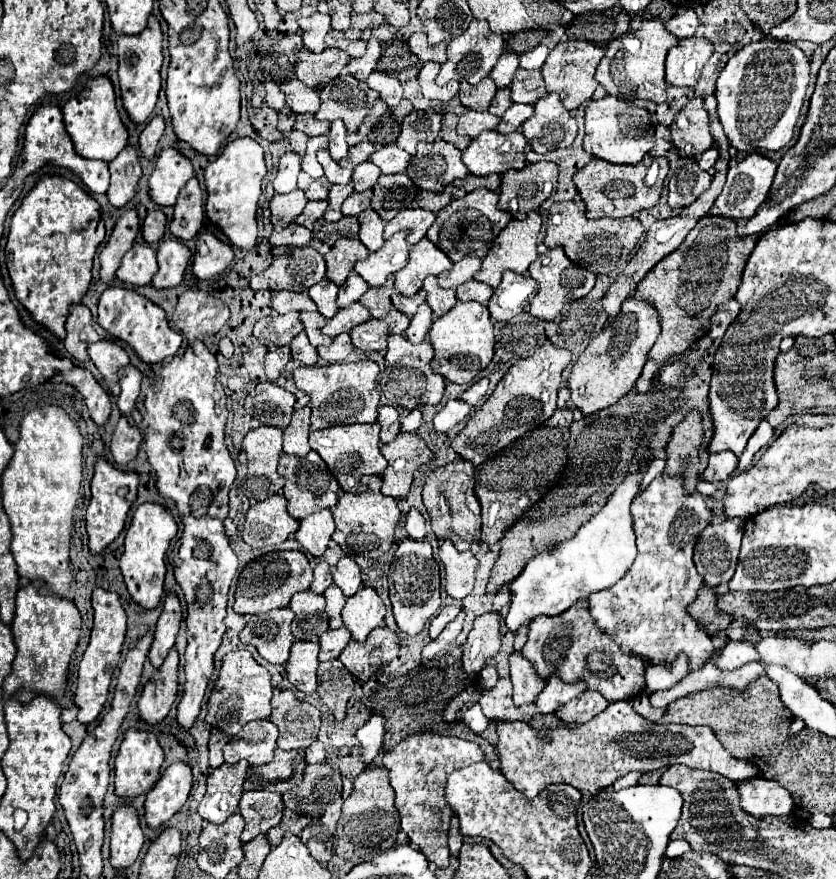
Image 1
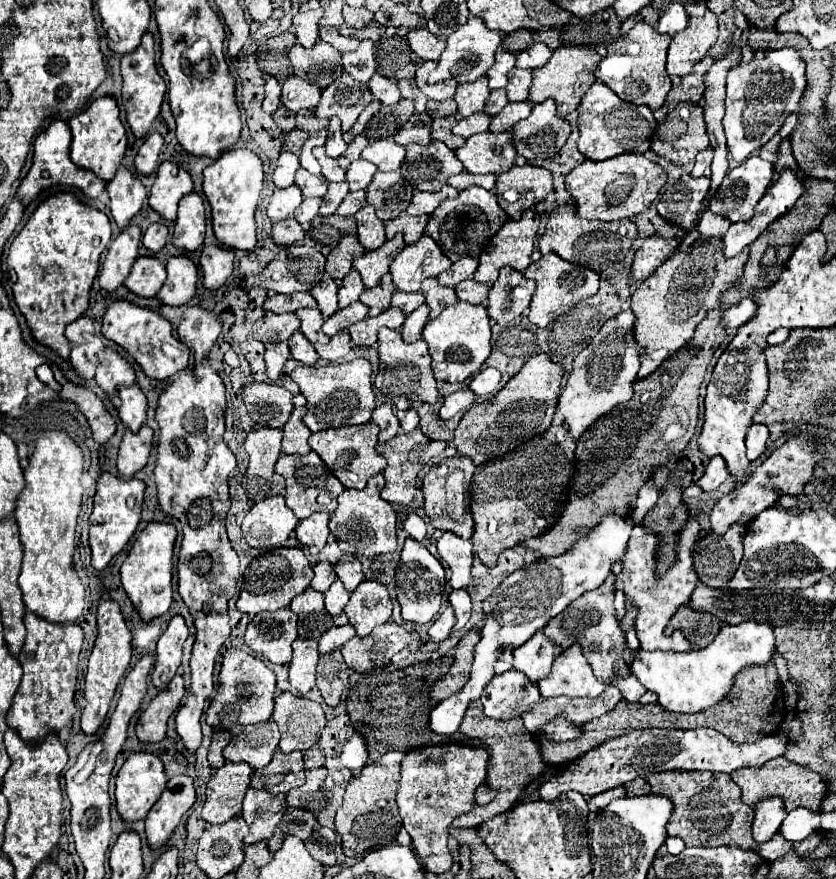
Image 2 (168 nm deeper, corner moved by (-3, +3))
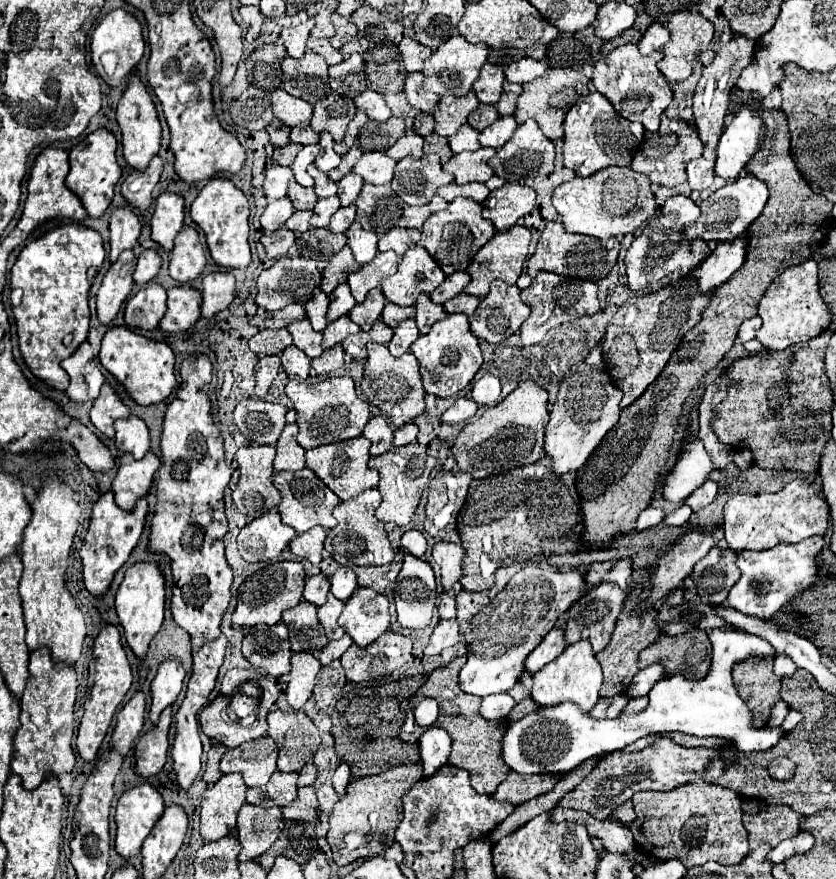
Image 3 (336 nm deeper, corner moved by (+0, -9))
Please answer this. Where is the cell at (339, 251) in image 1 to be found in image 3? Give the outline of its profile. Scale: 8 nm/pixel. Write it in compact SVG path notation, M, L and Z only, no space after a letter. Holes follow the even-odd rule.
M344 247L342 251L338 251L330 261L328 267L322 271L322 283L320 289L326 291L326 295L330 295L340 283L346 283L346 277L352 271L358 271L360 265L356 263L356 259L352 257L350 247Z

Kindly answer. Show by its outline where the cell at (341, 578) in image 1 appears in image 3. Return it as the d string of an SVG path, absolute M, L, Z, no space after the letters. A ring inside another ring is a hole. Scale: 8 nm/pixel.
M340 567L332 577L330 577L330 591L340 599L346 601L354 591L356 591L356 575L350 567Z

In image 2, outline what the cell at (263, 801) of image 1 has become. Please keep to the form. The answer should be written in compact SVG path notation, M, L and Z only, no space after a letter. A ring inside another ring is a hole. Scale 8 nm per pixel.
M249 789L243 799L243 813L241 813L249 827L245 843L251 845L267 841L273 835L277 823L281 821L285 809L287 809L285 793L273 795L261 789Z

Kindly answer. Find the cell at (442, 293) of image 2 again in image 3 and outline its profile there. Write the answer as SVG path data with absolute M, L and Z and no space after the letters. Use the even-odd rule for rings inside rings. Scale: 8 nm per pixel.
M428 295L418 297L418 301L416 301L416 325L420 329L420 335L428 333L430 327L444 317L446 317L446 311L442 309L442 305L432 303Z

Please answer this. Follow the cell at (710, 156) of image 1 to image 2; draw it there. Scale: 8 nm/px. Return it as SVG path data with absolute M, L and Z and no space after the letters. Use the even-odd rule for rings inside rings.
M707 147L705 151L701 151L701 153L695 157L695 167L693 167L691 175L693 175L693 177L705 175L705 171L711 167L711 159L713 159L713 149Z

